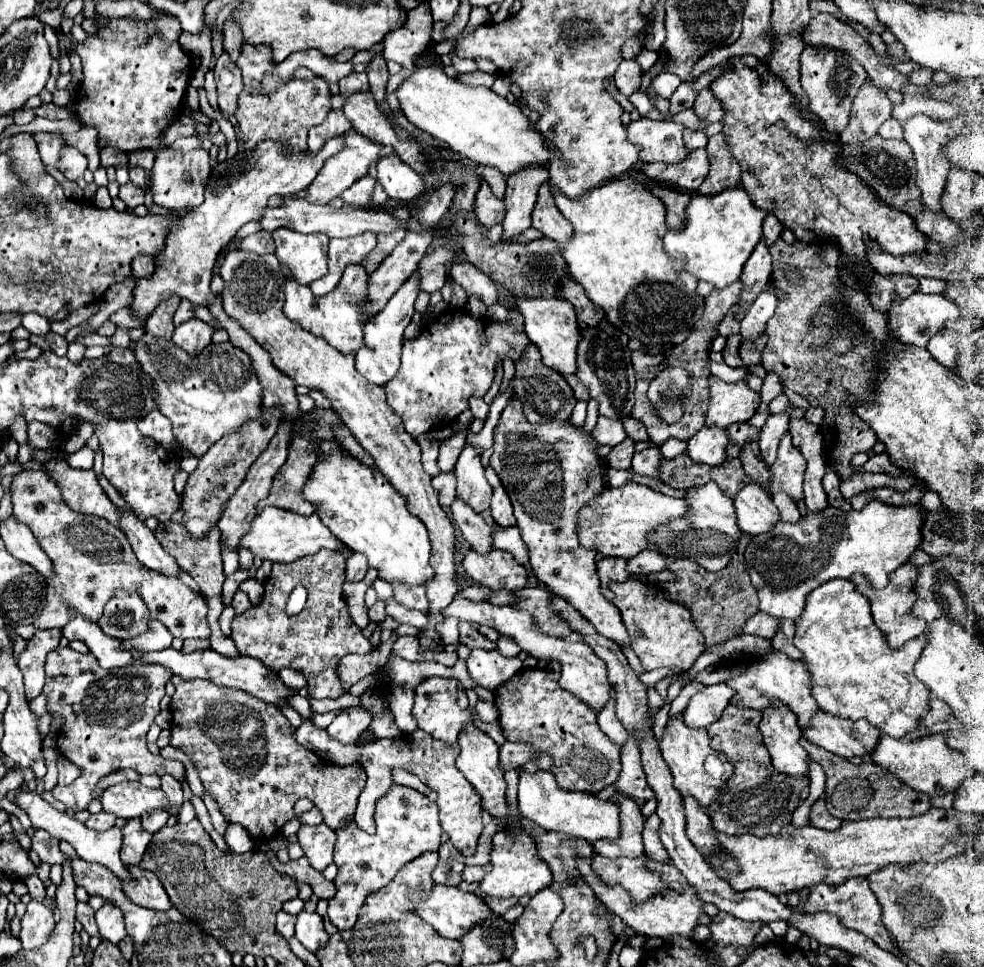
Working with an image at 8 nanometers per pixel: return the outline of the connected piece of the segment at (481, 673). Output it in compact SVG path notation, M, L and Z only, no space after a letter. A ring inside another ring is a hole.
M473 649L471 657L467 659L467 669L473 681L489 691L497 689L501 683L511 679L521 667L523 661L519 657L505 657L497 649L493 651Z

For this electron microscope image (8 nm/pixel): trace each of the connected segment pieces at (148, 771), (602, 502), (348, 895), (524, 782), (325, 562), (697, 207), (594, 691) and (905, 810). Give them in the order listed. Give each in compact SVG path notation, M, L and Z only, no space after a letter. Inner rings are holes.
M57 647L47 655L45 675L43 695L47 697L47 711L65 717L57 733L59 753L82 771L70 786L52 790L55 799L76 812L86 810L99 780L119 769L135 769L139 775L159 777L167 773L177 781L187 781L181 761L167 761L161 755L153 755L145 743L145 735L159 715L159 701L165 695L165 685L173 675L167 667L135 659L121 669L103 669L91 653L83 655L71 647Z
M627 483L623 487L603 487L603 491L591 499L579 511L579 543L585 549L595 549L605 557L621 557L631 559L639 551L649 549L649 533L655 531L657 525L667 523L673 517L685 515L685 501L677 497L667 497L653 491L647 485Z
M391 785L391 789L377 799L375 825L375 835L367 835L357 827L353 819L349 825L335 831L335 865L339 867L339 873L333 881L337 893L329 899L327 913L339 931L347 931L355 925L355 919L359 917L359 909L363 907L367 895L385 887L405 863L425 851L437 851L441 845L443 829L437 815L437 803L429 801L427 795L403 785Z
M549 771L537 773L521 773L519 777L519 811L529 821L537 823L545 831L563 833L569 839L581 837L589 843L597 839L619 839L619 805L613 801L601 801L589 793L563 791L557 787L555 777Z
M323 549L313 557L301 557L293 563L273 563L261 603L235 615L231 625L231 639L241 655L261 659L273 671L281 671L283 667L297 669L307 679L313 699L335 699L343 695L345 691L337 677L339 659L349 653L371 653L371 643L351 621L343 599L341 585L345 581L345 561L341 553ZM297 585L307 589L307 605L299 615L289 617L285 613L285 603Z
M743 187L725 189L713 197L695 195L687 207L685 231L669 231L665 235L665 249L671 257L685 257L687 271L699 281L709 281L713 287L723 289L739 279L745 261L763 239L763 219L765 211L751 203Z
M457 595L453 599L453 603L443 611L443 615L445 617L455 617L455 619L465 619L465 621L477 623L477 625L493 627L499 635L507 635L507 637L515 639L519 643L519 647L529 651L535 659L545 659L545 661L559 659L561 665L563 665L559 685L565 691L569 691L571 695L581 699L595 713L599 713L607 705L609 693L611 693L611 685L607 683L607 667L591 651L591 647L587 647L587 643L571 643L567 639L559 639L559 637L553 637L553 635L543 635L539 629L535 629L535 623L527 615L527 611L517 611L513 607L495 607L495 605L489 605L489 603L475 603L475 601L463 599L461 595Z
M801 737L801 745L807 749L811 759L819 763L825 769L827 775L827 789L825 789L825 803L831 815L847 821L861 821L869 817L915 817L921 813L927 813L931 809L929 795L919 793L905 785L901 779L891 775L887 769L875 765L875 763L861 763L853 765L847 759L841 759L837 755L829 755L829 751L823 751L817 745L811 745L805 737Z

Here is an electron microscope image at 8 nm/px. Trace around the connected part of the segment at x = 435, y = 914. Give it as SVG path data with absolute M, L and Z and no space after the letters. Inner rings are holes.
M435 885L433 891L423 901L417 903L417 913L439 935L447 939L461 939L467 931L471 931L477 925L483 925L487 919L493 917L493 911L487 907L487 903L481 897L473 893L463 893L459 887L443 887L443 885Z

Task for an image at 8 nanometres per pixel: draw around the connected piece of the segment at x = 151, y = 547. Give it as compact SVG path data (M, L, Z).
M123 509L119 511L119 527L127 535L137 559L145 567L179 577L177 561L169 553L163 551L153 531L133 511L123 511Z

